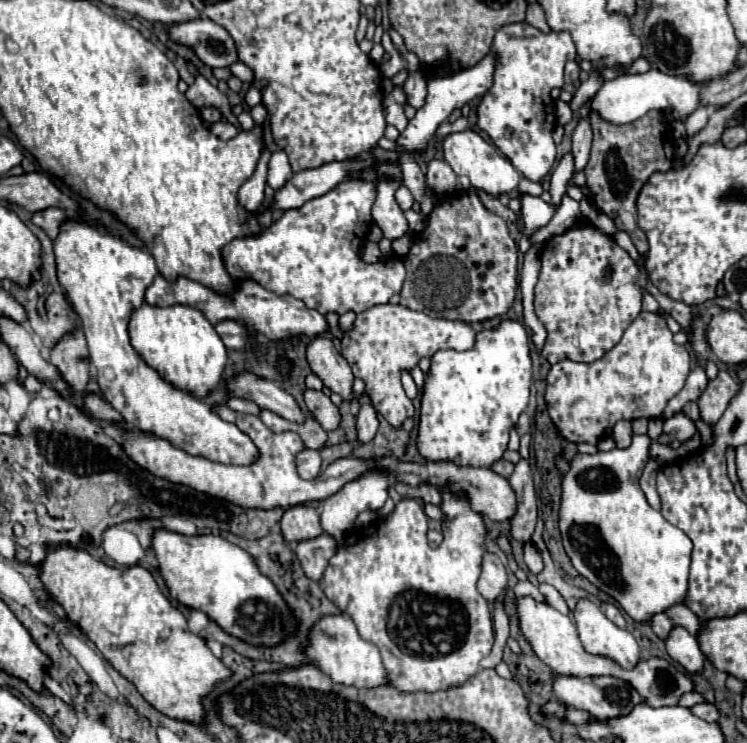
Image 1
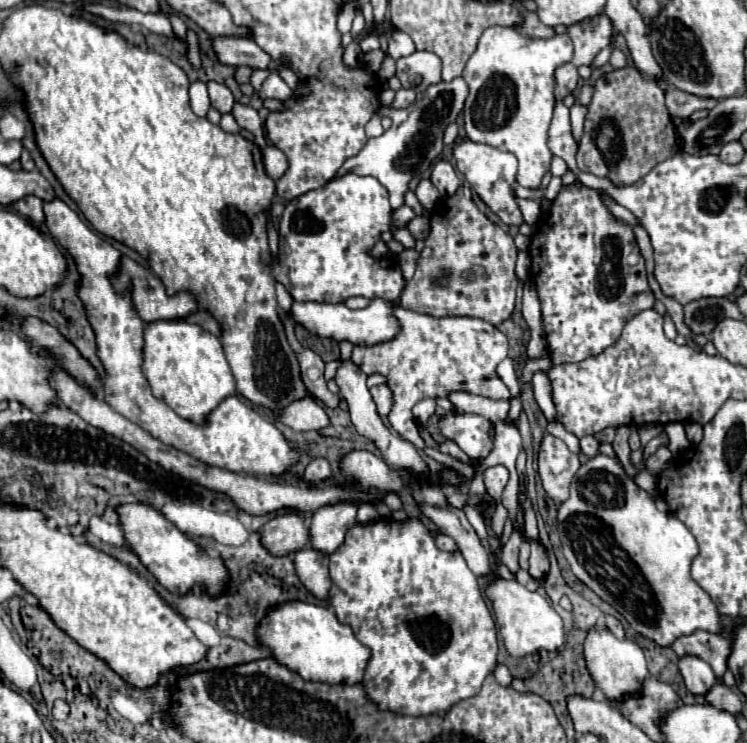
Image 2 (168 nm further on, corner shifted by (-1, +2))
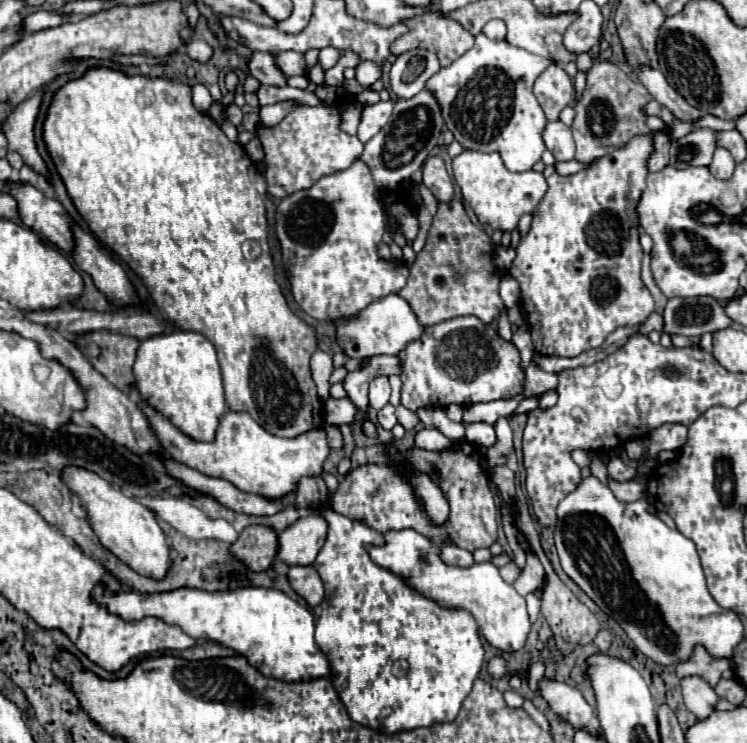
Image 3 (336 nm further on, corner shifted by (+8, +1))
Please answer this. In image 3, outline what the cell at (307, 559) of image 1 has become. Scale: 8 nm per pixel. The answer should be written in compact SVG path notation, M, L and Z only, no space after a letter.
M300 565L290 567L288 581L290 581L292 589L300 597L304 597L310 607L320 605L320 601L324 599L324 585L322 585L322 579L314 567L300 567Z

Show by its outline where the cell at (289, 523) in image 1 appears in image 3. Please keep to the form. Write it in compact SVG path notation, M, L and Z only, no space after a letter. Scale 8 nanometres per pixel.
M250 525L240 533L240 537L230 547L232 557L244 563L252 571L270 569L276 551L278 551L278 535L274 529L264 525Z

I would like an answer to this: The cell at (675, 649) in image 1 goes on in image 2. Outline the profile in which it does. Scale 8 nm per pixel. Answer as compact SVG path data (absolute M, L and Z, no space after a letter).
M691 654L681 656L679 670L687 690L691 690L693 694L707 694L707 690L715 684L715 674L711 666L697 656L691 656Z

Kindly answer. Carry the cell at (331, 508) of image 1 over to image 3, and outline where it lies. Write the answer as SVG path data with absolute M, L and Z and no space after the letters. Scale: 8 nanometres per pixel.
M304 515L294 525L278 533L276 561L286 565L312 565L326 541L326 519L322 515Z

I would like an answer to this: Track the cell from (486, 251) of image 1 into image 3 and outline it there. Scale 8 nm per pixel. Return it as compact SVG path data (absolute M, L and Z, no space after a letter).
M458 199L438 203L426 245L410 267L408 283L398 295L414 307L418 321L426 327L458 315L474 315L482 323L490 323L504 309L498 293L500 271L492 263L492 253L490 237L468 219Z

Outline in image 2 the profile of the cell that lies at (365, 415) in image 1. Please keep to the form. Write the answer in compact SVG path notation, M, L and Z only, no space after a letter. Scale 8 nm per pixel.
M381 384L381 386L371 388L371 396L373 396L373 402L377 406L377 414L381 418L385 418L389 414L389 410L391 410L391 392L387 390L385 384Z

